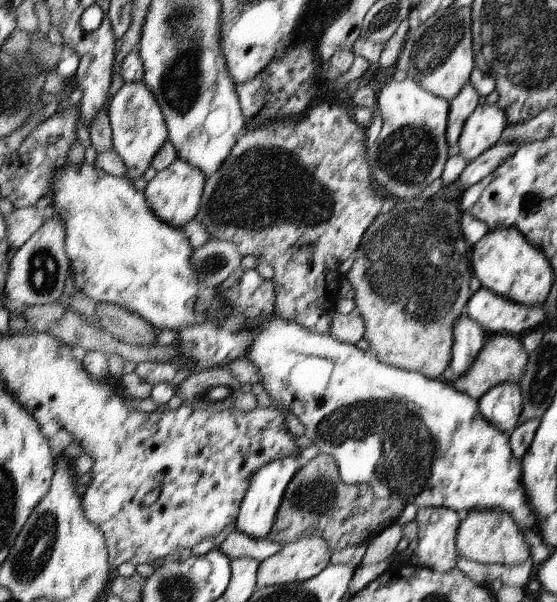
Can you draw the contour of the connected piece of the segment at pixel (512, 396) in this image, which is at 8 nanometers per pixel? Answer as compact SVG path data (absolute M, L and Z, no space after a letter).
M512 382L495 385L479 399L479 410L497 428L512 432L519 425L523 411L521 387Z

